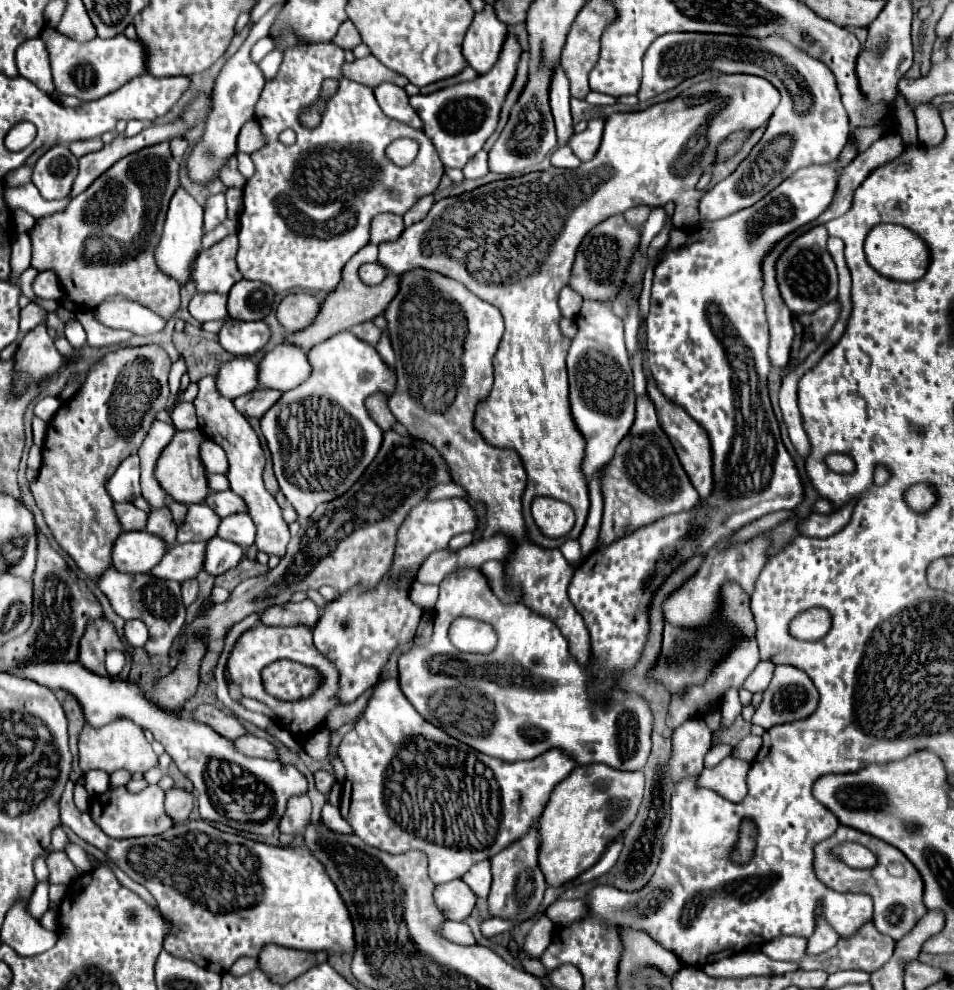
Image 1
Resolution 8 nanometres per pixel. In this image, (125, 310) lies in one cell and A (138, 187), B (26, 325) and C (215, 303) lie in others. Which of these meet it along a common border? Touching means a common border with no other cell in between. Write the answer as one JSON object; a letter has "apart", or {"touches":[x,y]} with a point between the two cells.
{"A":{"touches":[134,302]},"B":"apart","C":"apart"}

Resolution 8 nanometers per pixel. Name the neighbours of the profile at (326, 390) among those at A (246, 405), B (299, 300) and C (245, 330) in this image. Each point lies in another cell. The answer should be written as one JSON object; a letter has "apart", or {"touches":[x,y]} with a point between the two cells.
{"A":{"touches":[271,406]},"B":"apart","C":"apart"}

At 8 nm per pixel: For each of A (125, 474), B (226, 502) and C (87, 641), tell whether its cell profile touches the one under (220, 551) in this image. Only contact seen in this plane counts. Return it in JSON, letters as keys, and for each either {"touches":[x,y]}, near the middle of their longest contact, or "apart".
{"A":"apart","B":"apart","C":"apart"}

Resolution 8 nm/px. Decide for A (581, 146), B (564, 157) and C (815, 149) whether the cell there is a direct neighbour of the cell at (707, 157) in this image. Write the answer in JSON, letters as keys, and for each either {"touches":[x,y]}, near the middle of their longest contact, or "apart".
{"A":{"touches":[600,143]},"B":{"touches":[566,168]},"C":{"touches":[765,79]}}

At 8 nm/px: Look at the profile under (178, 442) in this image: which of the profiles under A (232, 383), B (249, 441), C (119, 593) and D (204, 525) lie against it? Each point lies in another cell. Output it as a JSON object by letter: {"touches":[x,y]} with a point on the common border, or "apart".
{"A":"apart","B":{"touches":[203,432]},"C":"apart","D":{"touches":[196,503]}}

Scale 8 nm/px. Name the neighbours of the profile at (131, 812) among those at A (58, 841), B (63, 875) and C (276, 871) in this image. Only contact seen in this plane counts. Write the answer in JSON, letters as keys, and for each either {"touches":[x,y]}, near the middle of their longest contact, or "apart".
{"A":"apart","B":"apart","C":{"touches":[128,837]}}

